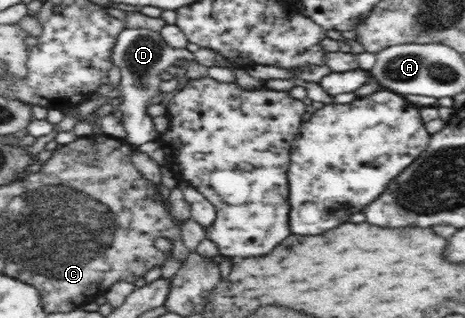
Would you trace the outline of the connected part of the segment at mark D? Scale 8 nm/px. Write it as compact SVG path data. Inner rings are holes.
M126 29L118 35L118 41L114 45L111 53L111 61L114 65L120 67L122 81L118 87L118 93L122 95L120 111L122 111L122 126L126 137L123 139L126 143L137 149L139 145L146 142L152 142L157 137L156 127L152 122L152 117L146 112L146 107L150 105L150 99L158 93L160 78L158 73L162 73L166 67L174 65L176 61L188 59L188 62L195 59L194 53L187 49L173 49L162 40L161 33L155 33L148 29Z

